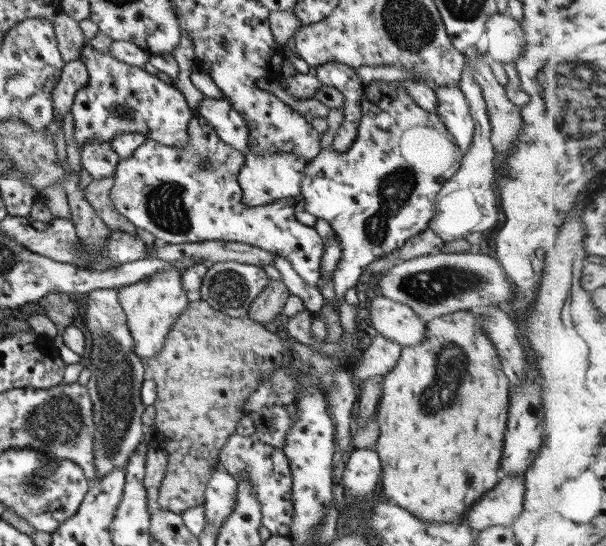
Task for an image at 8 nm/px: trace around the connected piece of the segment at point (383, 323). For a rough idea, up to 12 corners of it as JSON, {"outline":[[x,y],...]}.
{"outline":[[375,294],[367,302],[377,334],[403,348],[423,341],[408,305]]}

